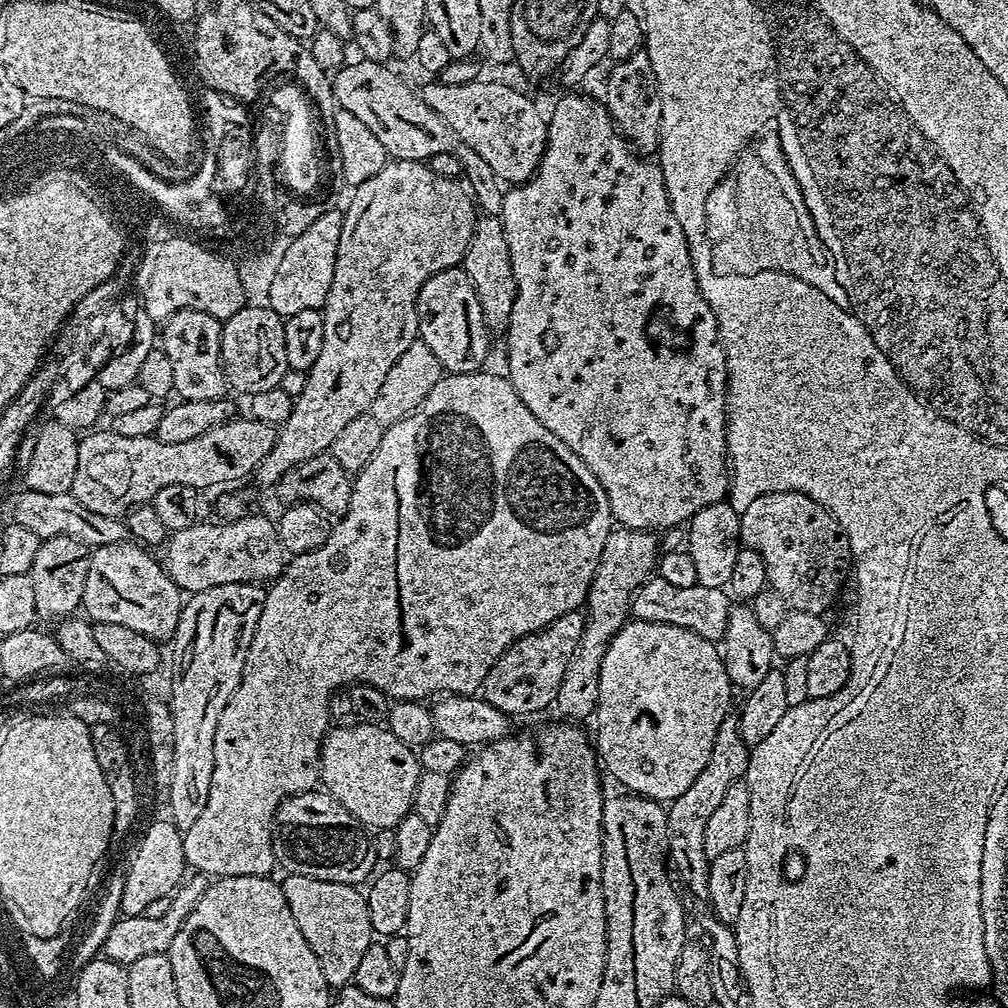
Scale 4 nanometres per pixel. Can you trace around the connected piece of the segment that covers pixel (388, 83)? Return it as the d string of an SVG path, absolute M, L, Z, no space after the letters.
M363 58L357 61L357 64L348 62L335 69L331 77L337 105L350 110L354 118L359 118L370 129L370 134L382 142L392 160L428 162L432 156L443 152L456 156L463 178L472 183L470 192L477 209L484 214L498 214L502 210L506 188L498 174L490 170L490 162L474 154L470 146L461 142L454 130L450 130L450 126L446 126L446 122L442 122L442 118L438 118L430 106L426 106L423 95L417 89L415 92L398 73L391 72L387 63L379 64Z

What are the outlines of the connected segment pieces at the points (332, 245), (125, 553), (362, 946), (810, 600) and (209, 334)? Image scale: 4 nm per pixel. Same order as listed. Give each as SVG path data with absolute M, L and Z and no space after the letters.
M329 210L315 219L310 226L291 237L288 249L281 251L281 264L271 283L268 307L272 308L282 317L293 316L302 310L323 309L326 298L330 294L330 282L334 282L334 262L338 254L338 238L342 238L343 211Z
M136 542L95 549L88 557L82 608L88 611L86 616L89 621L126 626L126 630L134 630L151 640L168 642L178 626L182 593L180 587L160 567L159 559L148 552L151 551Z
M288 874L283 878L282 887L290 914L294 914L302 938L310 942L310 950L314 950L318 966L322 966L322 978L336 990L351 985L354 970L358 970L358 962L362 954L366 954L366 946L374 942L365 893L351 884L326 882L309 876Z
M775 492L754 498L754 502L740 513L740 542L743 547L762 554L762 560L766 562L768 588L776 591L786 608L794 612L809 612L815 616L827 613L827 608L839 598L844 579L847 576L849 579L853 567L848 533L842 530L826 506L818 506L814 498L797 492Z
M182 310L163 321L158 344L166 358L170 358L174 370L172 391L180 400L210 402L225 399L224 367L220 365L220 325L221 321L210 314L202 314L202 310Z

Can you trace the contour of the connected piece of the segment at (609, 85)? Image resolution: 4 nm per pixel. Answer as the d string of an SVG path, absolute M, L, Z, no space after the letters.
M643 50L635 52L630 54L630 58L615 61L611 66L613 68L608 72L602 95L608 117L637 156L655 157L660 150L662 94L658 90L658 78L654 78L654 66L650 66L648 53Z

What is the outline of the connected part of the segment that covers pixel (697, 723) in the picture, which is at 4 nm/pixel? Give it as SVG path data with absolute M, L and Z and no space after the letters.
M629 619L628 623L623 624L614 634L614 638L608 643L606 654L602 658L602 670L600 671L600 681L598 682L598 702L594 713L596 720L596 736L594 732L594 747L598 753L599 763L603 771L608 772L621 784L621 789L637 796L644 796L648 800L658 800L661 802L670 802L678 798L702 774L706 762L710 762L710 750L714 750L714 738L718 738L718 726L730 714L728 708L732 704L732 692L734 686L726 674L726 666L721 649L713 641L702 638L694 634L694 630L686 630L682 626L666 626L662 622L646 622L645 620Z

